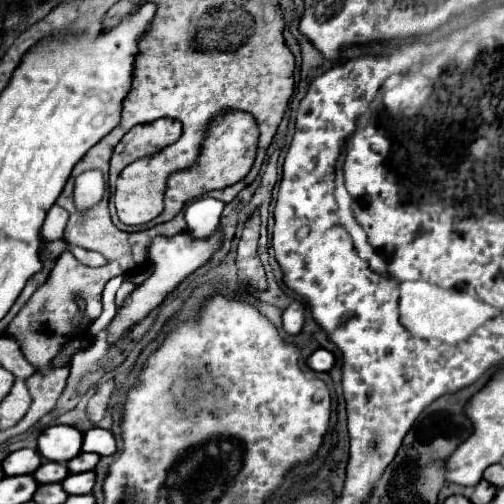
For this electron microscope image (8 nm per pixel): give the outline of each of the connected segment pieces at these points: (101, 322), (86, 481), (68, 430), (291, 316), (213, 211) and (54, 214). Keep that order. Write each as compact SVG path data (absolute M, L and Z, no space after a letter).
M120 275L111 279L107 285L105 285L105 291L103 291L103 313L99 315L99 319L95 321L95 325L99 327L105 327L117 313L117 305L115 305L115 291L119 289L123 280L126 279L125 275Z
M85 471L85 473L71 473L69 477L65 477L65 481L61 481L61 485L65 487L65 491L69 495L85 495L91 493L93 485L95 485L97 475L93 471Z
M53 425L39 435L37 443L41 457L57 463L67 463L81 453L83 433L71 425Z
M291 303L285 311L283 311L283 329L289 335L297 335L303 327L305 321L305 311L301 303Z
M201 197L195 199L187 209L185 209L185 221L187 221L187 231L193 237L205 237L207 233L211 235L213 229L217 229L221 213L225 209L225 203L213 197Z
M53 205L47 211L47 217L43 221L41 239L45 243L55 241L55 239L61 239L63 237L63 231L65 231L65 225L67 225L67 217L69 217L69 213L65 213L65 209L61 209L59 205Z

